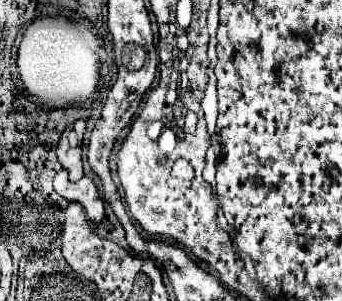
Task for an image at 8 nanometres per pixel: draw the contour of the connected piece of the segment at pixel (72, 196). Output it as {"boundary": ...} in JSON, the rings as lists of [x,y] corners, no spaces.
{"boundary":[[[60,170],[54,178],[54,190],[70,202],[82,204],[92,222],[100,222],[104,218],[104,200],[90,178],[84,176],[78,182],[68,182],[68,172]]]}

